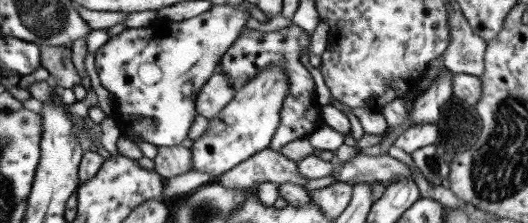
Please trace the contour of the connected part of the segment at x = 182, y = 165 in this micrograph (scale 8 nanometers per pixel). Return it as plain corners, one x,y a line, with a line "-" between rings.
179,144
158,146
153,163
153,174
160,176
161,179
172,178
193,169
191,152

